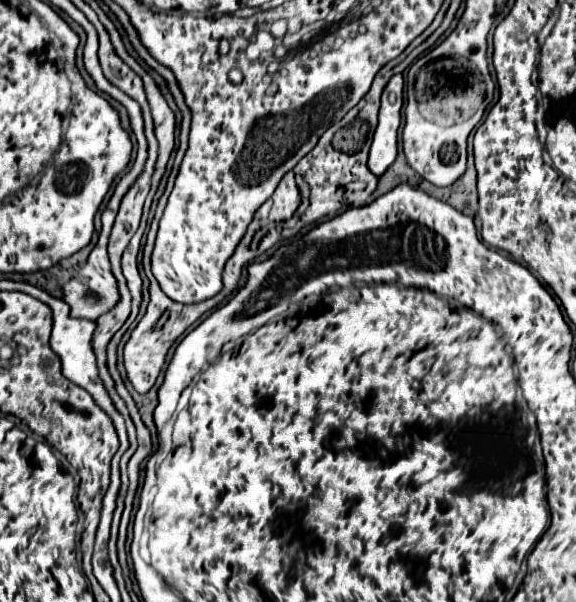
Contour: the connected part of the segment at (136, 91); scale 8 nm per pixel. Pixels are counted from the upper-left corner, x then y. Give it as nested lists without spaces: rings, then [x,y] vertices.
[[[93,18],[93,26],[99,32],[99,62],[103,68],[103,74],[115,84],[119,86],[123,92],[127,92],[131,98],[135,98],[141,104],[143,114],[151,112],[149,102],[145,98],[145,90],[143,90],[143,80],[139,78],[139,74],[135,74],[117,54],[115,48],[111,44],[111,38],[105,30],[105,26],[99,22],[99,18]]]

